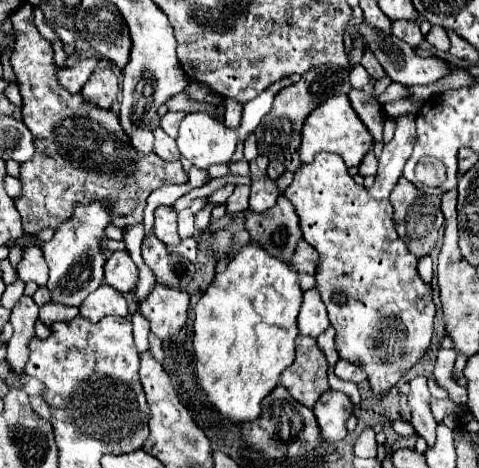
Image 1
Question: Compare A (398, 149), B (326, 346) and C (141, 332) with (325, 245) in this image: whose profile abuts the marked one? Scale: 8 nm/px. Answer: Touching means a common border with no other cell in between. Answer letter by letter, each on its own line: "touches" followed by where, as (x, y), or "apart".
A: touches (372, 196)
B: touches (334, 341)
C: apart

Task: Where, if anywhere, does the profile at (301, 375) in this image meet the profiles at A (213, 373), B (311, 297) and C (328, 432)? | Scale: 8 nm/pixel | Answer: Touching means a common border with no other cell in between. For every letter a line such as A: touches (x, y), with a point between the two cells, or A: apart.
A: touches (292, 361)
B: touches (307, 335)
C: touches (320, 397)

